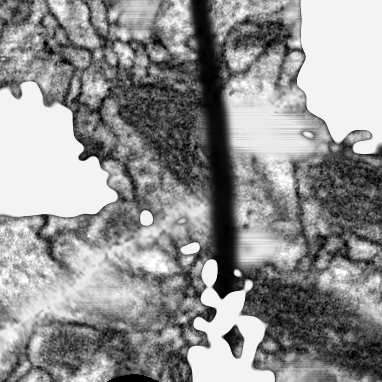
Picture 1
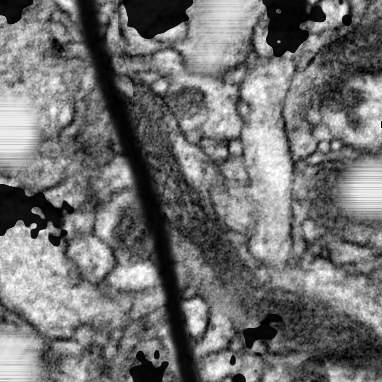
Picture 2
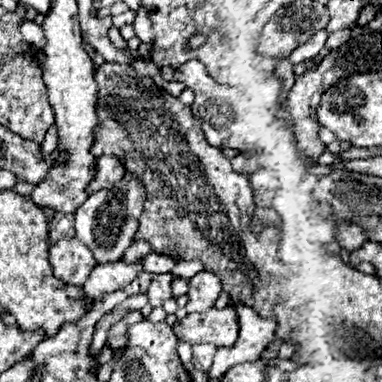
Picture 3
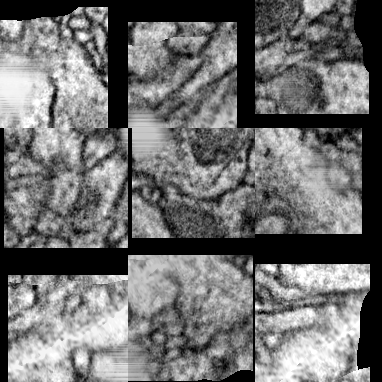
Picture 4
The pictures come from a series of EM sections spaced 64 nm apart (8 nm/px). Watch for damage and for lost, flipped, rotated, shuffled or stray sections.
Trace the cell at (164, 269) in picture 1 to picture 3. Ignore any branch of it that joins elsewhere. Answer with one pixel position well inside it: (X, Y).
(105, 279)

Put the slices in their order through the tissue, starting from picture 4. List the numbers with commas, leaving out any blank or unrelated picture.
4, 3, 2, 1

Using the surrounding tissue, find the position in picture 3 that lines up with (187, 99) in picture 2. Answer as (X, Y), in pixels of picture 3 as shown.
(213, 110)

